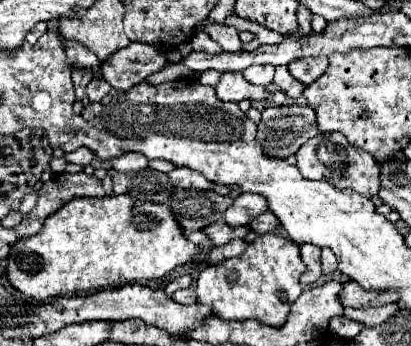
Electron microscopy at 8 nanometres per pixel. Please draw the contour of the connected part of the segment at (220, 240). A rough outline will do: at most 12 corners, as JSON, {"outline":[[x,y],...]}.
{"outline":[[225,222],[209,224],[203,232],[213,246],[245,238],[247,226],[233,228]]}

